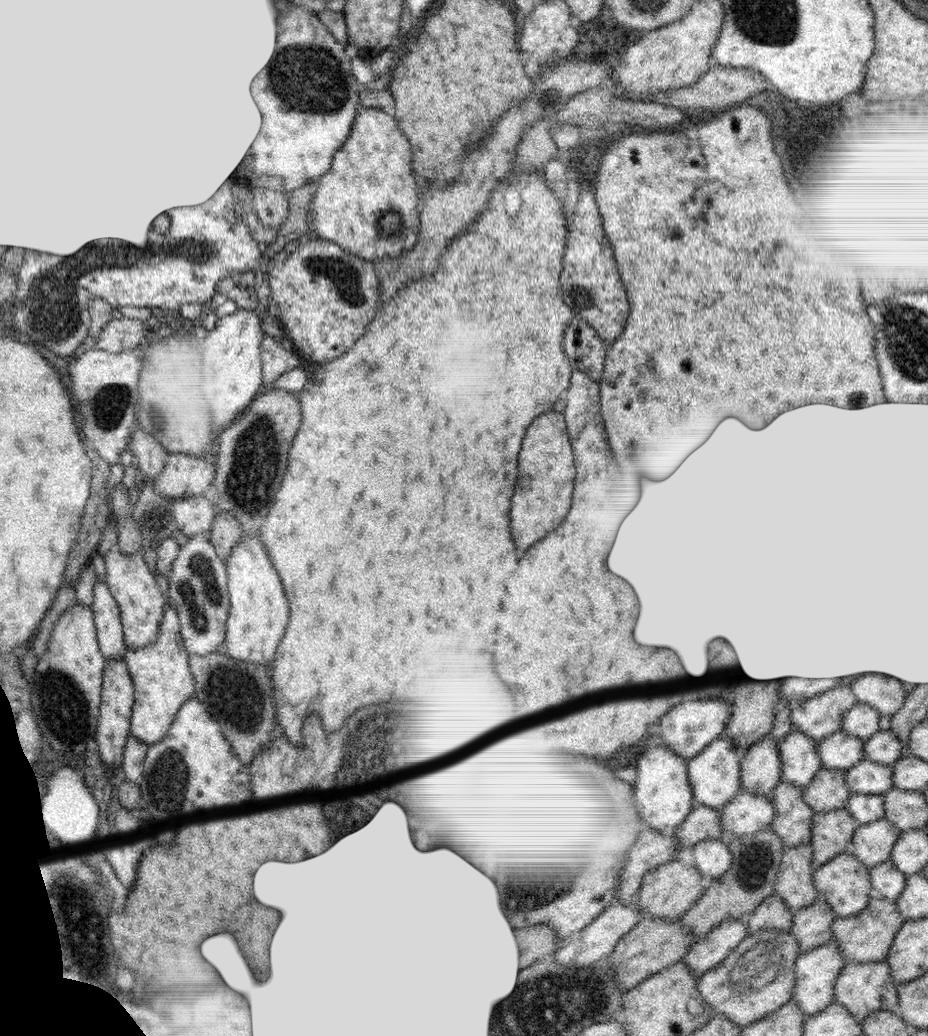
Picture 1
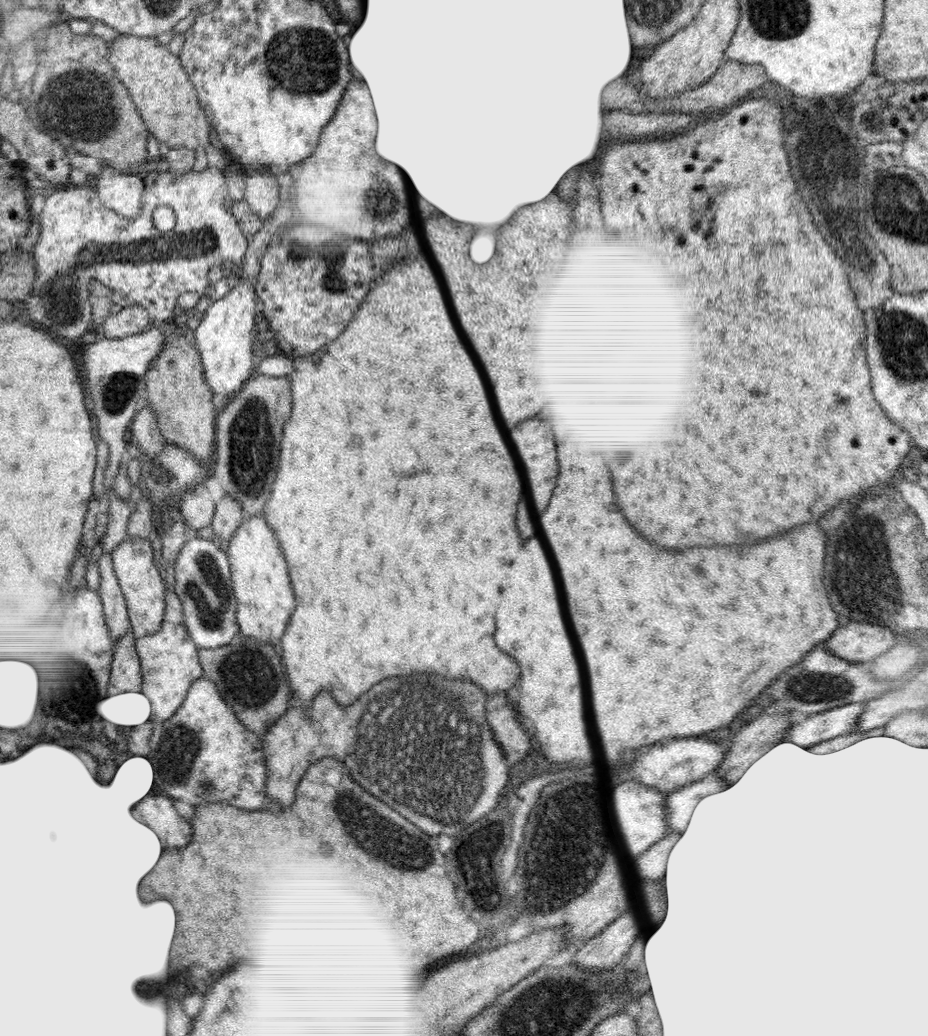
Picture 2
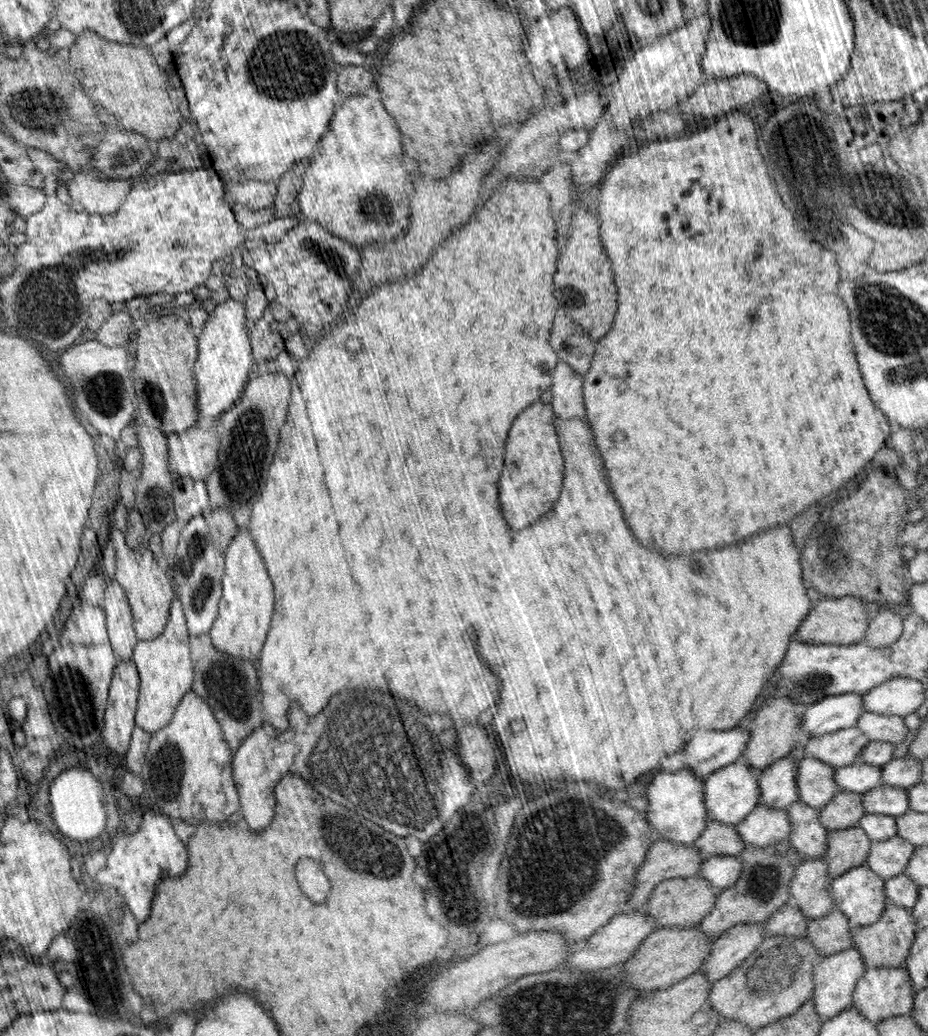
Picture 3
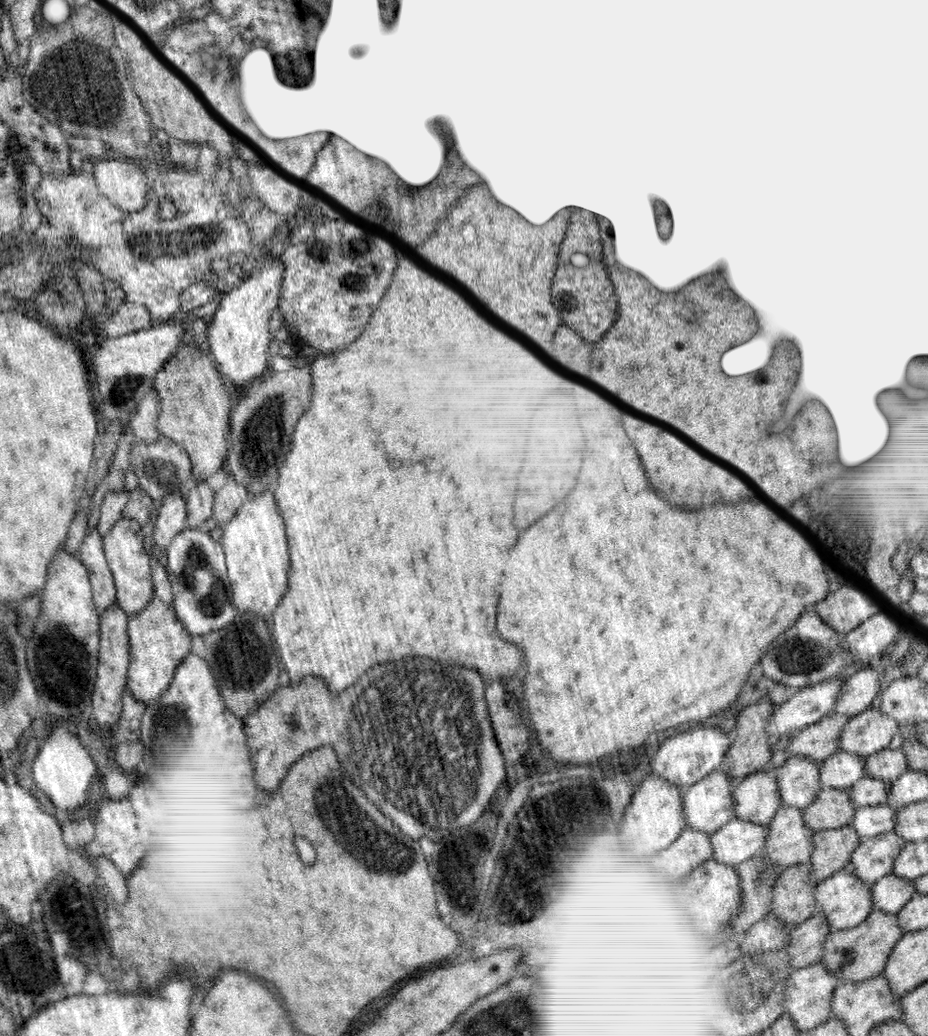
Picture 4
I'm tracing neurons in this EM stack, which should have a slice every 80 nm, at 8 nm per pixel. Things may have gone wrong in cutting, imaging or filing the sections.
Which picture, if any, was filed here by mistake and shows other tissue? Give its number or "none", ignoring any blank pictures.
none

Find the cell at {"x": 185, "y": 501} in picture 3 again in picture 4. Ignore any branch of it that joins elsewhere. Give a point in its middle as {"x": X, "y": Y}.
{"x": 200, "y": 502}

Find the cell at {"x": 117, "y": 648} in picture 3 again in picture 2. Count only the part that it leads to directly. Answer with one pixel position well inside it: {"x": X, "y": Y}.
{"x": 116, "y": 612}

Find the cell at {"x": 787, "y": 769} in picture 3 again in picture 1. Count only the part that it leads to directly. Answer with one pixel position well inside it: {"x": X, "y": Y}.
{"x": 760, "y": 768}

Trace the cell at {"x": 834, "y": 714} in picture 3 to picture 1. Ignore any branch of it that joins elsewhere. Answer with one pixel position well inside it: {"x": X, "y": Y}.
{"x": 798, "y": 683}

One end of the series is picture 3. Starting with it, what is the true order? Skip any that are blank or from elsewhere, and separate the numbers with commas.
3, 1, 2, 4

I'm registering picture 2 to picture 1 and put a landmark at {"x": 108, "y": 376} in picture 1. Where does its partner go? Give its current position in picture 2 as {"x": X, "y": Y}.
{"x": 111, "y": 365}

